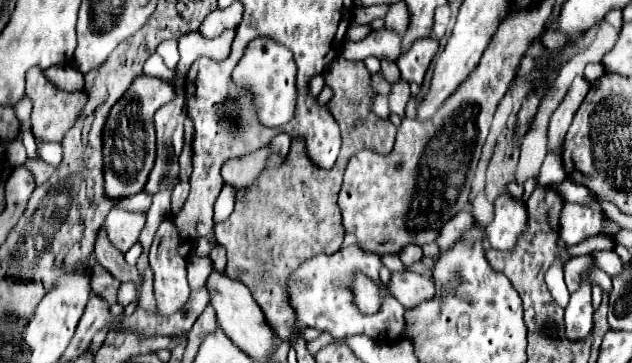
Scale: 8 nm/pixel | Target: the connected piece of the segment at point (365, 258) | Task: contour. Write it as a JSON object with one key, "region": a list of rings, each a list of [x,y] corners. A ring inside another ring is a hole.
{"region":[[[356,245],[342,247],[340,251],[336,251],[332,255],[316,255],[312,259],[308,259],[296,271],[296,275],[290,277],[290,281],[288,281],[290,303],[296,311],[298,321],[306,327],[314,327],[318,331],[328,331],[338,341],[342,341],[350,335],[366,335],[370,339],[384,341],[386,327],[390,323],[390,305],[398,305],[398,301],[392,299],[392,295],[388,295],[388,291],[384,291],[386,285],[380,281],[380,269],[382,269],[380,257],[358,249]],[[356,273],[368,275],[380,287],[382,305],[376,315],[364,315],[354,305],[354,295],[350,291],[350,285],[352,285],[352,279]]]}

